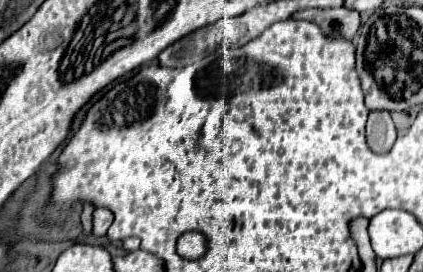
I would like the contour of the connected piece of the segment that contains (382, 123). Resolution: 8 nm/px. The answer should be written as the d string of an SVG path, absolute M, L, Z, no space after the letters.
M372 111L366 125L366 141L374 153L388 153L396 141L396 129L388 111Z

